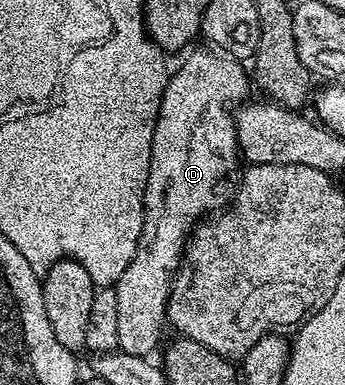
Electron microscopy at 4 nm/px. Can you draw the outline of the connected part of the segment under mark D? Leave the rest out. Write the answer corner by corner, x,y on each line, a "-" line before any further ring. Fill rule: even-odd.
209,50
213,51
195,52
174,75
172,72
161,98
153,134
149,179
145,182
145,227
137,242
135,257
115,284
119,309
119,348
129,355
152,356
152,351
157,347
157,338
161,335
161,326
167,323
169,293
182,266
187,240
195,224
208,216
205,215
208,211
216,212
222,206
221,194
225,191
225,174
229,171
225,159
231,158
233,151
235,155
235,135
232,130
225,131
225,111
232,112
233,103
240,104
246,98
249,75
235,56
228,55
228,50

